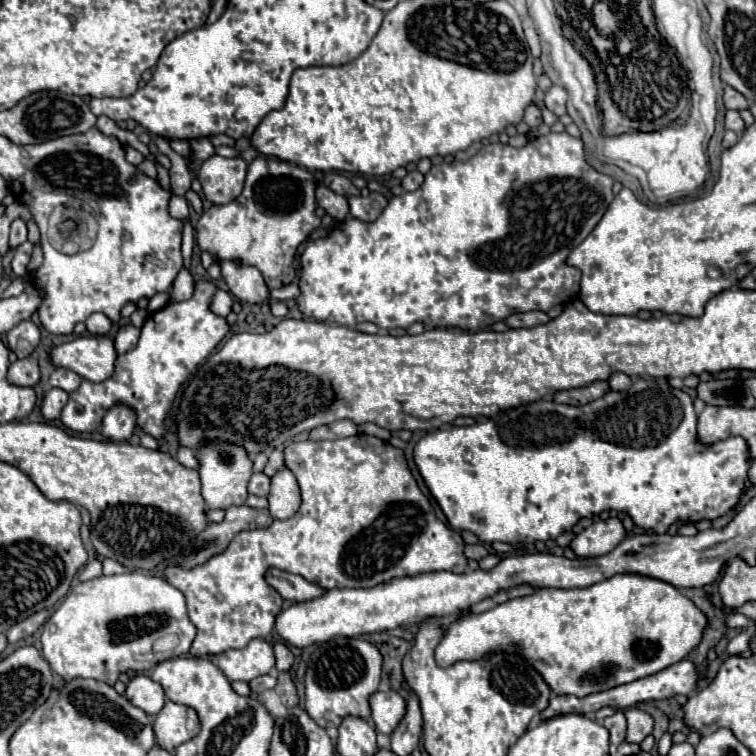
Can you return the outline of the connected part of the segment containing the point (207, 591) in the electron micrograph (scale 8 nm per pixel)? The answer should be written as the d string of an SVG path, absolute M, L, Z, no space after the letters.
M356 434L340 440L304 440L292 442L284 448L284 464L296 476L302 496L302 504L290 520L276 520L264 530L244 530L236 534L224 552L212 556L200 566L164 568L164 580L186 596L188 616L198 628L194 644L190 646L192 656L222 654L230 648L244 648L250 640L266 638L272 632L276 612L282 608L282 596L266 584L264 574L270 568L300 574L324 590L334 590L336 586L372 588L392 578L436 570L462 574L468 568L460 532L448 528L436 518L428 498L410 474L400 448L368 434Z

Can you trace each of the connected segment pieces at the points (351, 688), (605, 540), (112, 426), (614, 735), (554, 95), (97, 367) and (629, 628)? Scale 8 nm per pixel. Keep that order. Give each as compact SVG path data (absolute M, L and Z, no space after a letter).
M338 636L316 646L314 652L310 654L304 676L306 712L322 728L338 726L346 716L368 718L370 716L368 696L378 690L380 668L382 668L380 652L374 644L366 640Z
M610 518L608 522L598 520L576 534L570 542L570 548L580 558L594 558L608 554L620 540L624 540L626 532L622 532L622 522L618 518Z
M116 406L110 408L108 414L104 416L102 436L114 442L126 442L134 434L134 426L136 426L136 418L132 416L132 410L124 406Z
M618 710L614 716L608 716L604 720L604 726L608 728L610 732L610 742L616 746L620 742L624 742L626 738L626 718L624 718L624 712Z
M552 86L550 90L546 90L546 96L544 96L544 106L556 114L556 116L564 116L566 114L566 100L568 100L568 94L562 86Z
M80 336L60 344L50 354L56 366L64 366L90 382L104 382L114 374L118 352L106 336Z
M616 574L588 588L534 588L532 594L506 600L488 612L462 612L456 620L442 624L444 636L436 646L434 656L436 662L446 668L460 660L474 662L488 654L516 652L544 678L554 694L584 698L652 676L684 660L686 654L698 646L704 626L704 614L672 584L642 574Z

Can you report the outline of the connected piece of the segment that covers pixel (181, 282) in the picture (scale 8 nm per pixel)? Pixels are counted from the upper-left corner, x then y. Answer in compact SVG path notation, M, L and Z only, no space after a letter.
M183 267L182 272L176 276L172 283L170 301L188 300L190 296L194 296L194 290L196 290L196 282L194 282L192 274Z

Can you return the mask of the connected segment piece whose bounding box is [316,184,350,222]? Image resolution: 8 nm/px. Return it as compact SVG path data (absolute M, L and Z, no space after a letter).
M320 184L316 188L316 198L318 198L318 204L326 210L326 214L330 214L336 222L344 222L348 218L350 206L344 196L340 196L340 194L332 192L330 188L326 188L324 184Z

